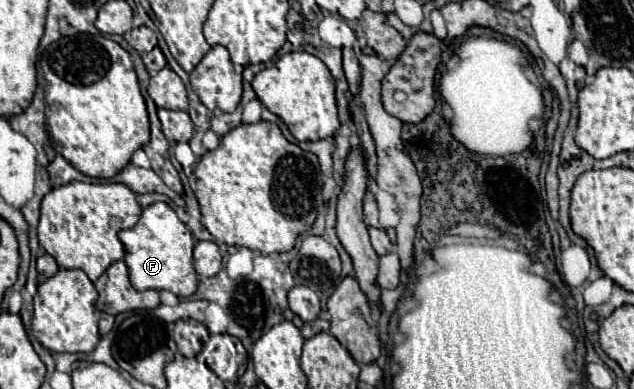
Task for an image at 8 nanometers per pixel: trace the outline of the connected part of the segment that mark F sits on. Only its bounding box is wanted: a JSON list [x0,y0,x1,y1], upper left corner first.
[119,201,197,297]

